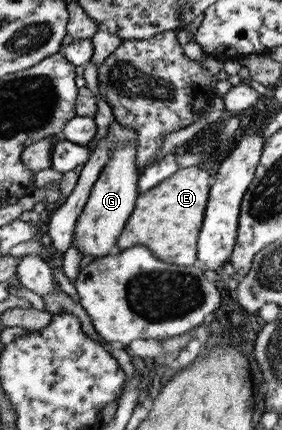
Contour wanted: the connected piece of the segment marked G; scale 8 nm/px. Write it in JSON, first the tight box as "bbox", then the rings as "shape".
{"bbox":[73,145,140,258],"shape":[[[125,145],[115,147],[109,163],[101,171],[101,175],[79,215],[73,233],[73,247],[77,247],[85,257],[99,258],[115,252],[117,240],[122,235],[128,223],[129,217],[136,209],[136,202],[139,198],[140,169],[137,167],[137,145]]]}

